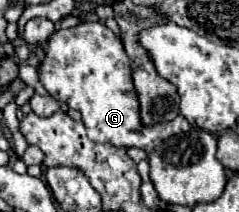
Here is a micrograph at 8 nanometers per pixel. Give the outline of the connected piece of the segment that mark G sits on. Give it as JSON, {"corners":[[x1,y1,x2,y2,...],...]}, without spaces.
{"corners":[[86,22,76,28,56,30,48,40,46,58,38,76,50,96,82,114,88,138,94,142,108,142,126,148,136,146,150,154,168,136,190,128,184,116,176,116,172,122,152,128,140,124,138,100,130,78,130,60,120,38,100,22]]}

